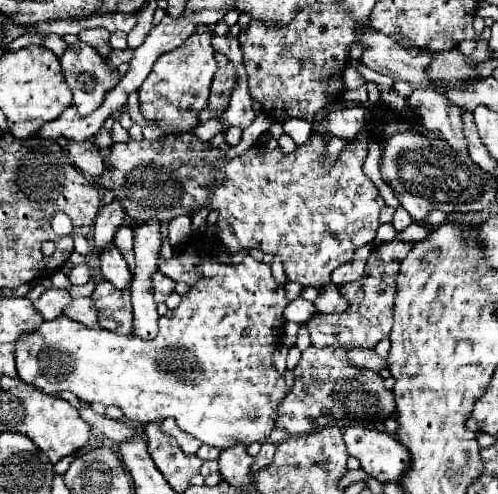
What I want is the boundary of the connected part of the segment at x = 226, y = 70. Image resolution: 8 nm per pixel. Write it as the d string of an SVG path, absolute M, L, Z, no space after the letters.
M217 52L215 60L217 60L217 72L215 72L215 78L213 78L213 84L211 84L209 102L199 112L201 122L209 120L211 116L221 116L227 110L229 98L231 98L231 92L233 92L233 86L235 86L235 72L233 72L233 66L227 62L227 58Z

